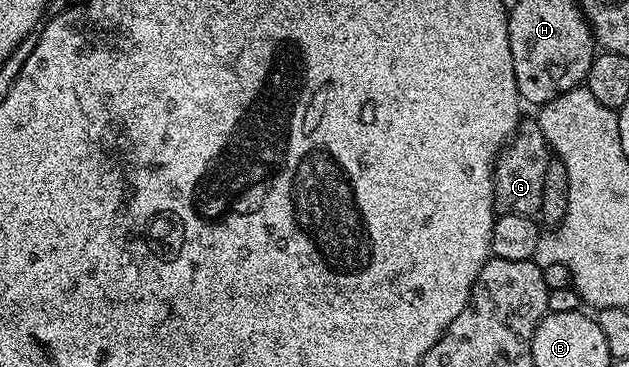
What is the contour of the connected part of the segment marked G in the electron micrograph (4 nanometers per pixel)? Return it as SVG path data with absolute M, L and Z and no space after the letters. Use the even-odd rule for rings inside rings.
M536 120L522 121L517 128L517 133L509 139L507 145L497 156L497 164L493 167L493 200L496 209L501 214L527 214L536 215L543 204L544 173L547 172L547 164L551 160L551 151L548 142L543 136Z

